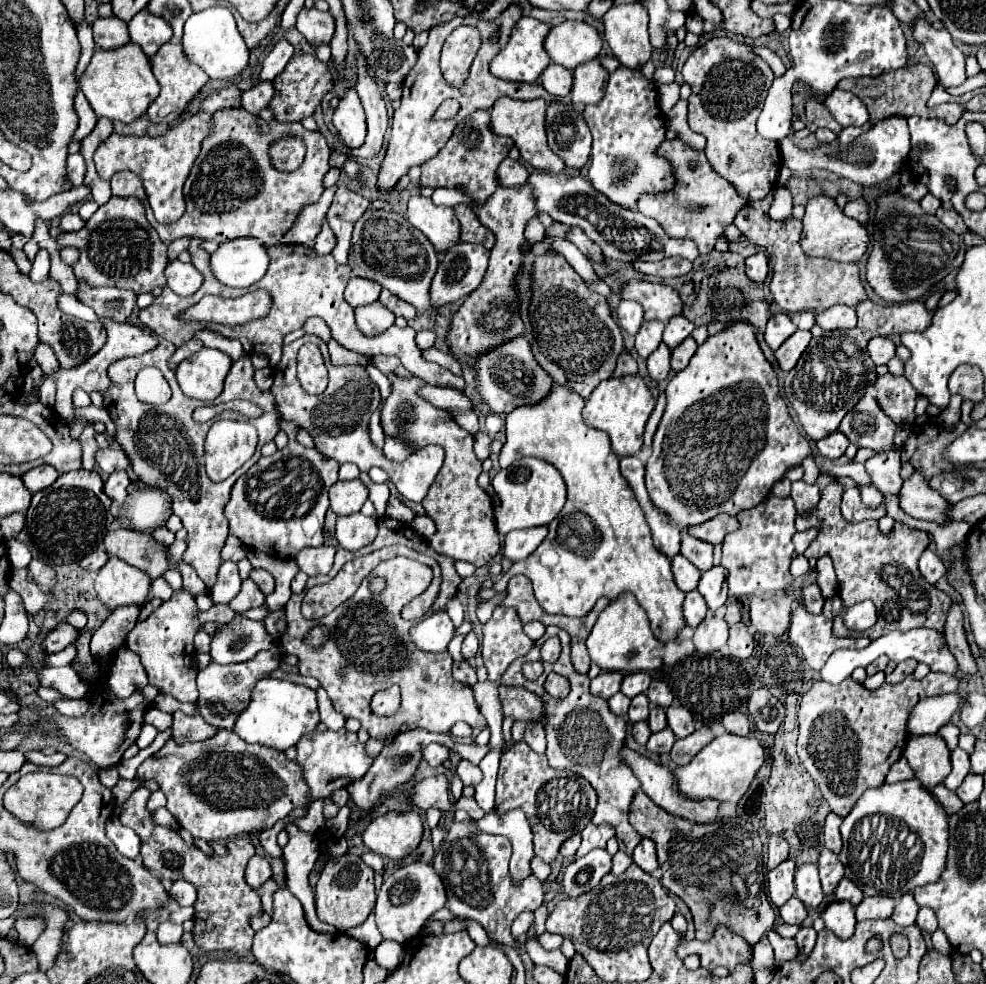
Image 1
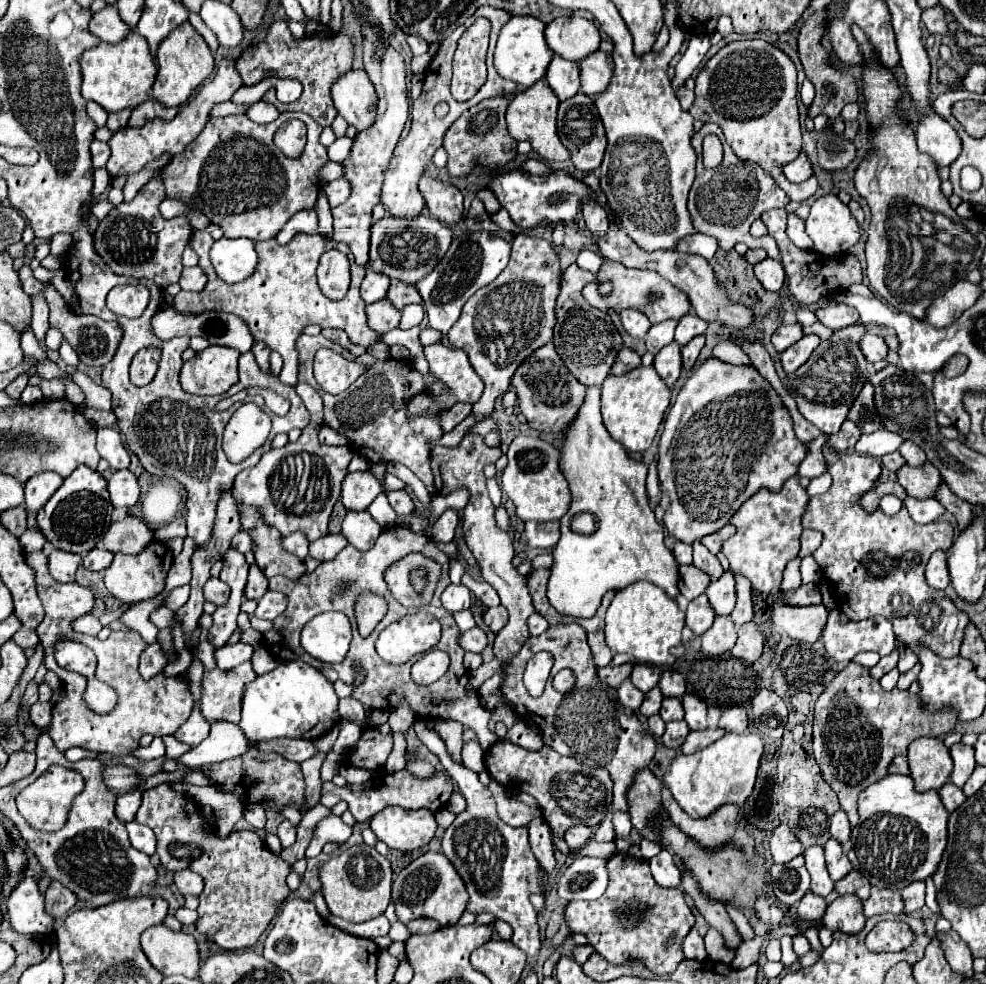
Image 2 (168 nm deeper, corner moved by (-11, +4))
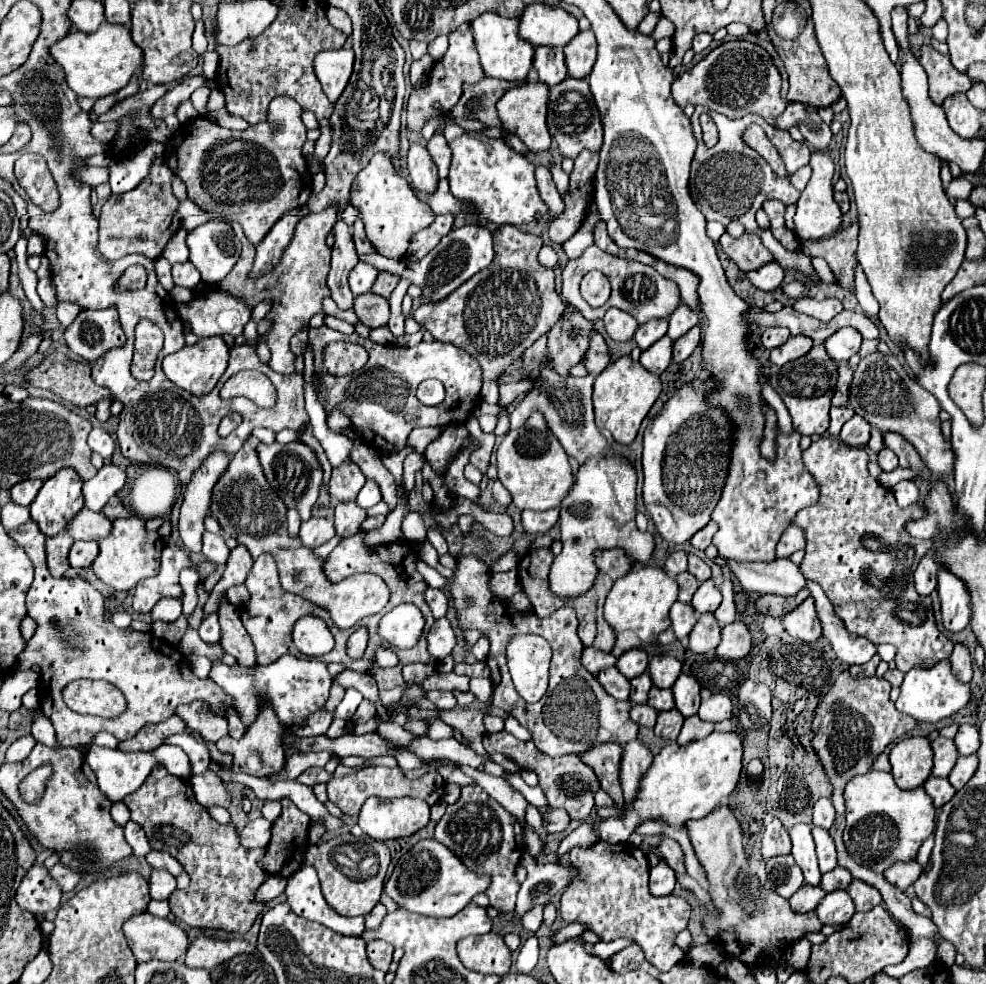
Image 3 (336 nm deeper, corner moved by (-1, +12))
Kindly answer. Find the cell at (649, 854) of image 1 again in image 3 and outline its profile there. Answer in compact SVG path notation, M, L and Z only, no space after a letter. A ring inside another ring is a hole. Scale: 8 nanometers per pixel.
M660 859L658 865L650 867L650 893L652 895L656 895L656 897L668 895L668 893L672 893L674 885L676 885L676 875L664 859Z

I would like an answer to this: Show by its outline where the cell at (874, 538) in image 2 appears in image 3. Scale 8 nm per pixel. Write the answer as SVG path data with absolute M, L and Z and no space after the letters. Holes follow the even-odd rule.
M820 437L802 453L802 459L806 469L810 471L810 475L820 487L818 503L798 511L798 515L794 517L794 523L804 529L808 541L806 555L800 565L802 575L806 579L816 581L824 589L830 603L834 605L836 615L844 621L850 633L866 637L872 643L892 643L896 647L896 657L894 657L896 669L906 673L910 671L910 667L918 663L928 667L930 663L948 659L954 643L936 627L932 599L918 595L912 579L918 561L928 551L934 549L934 543L930 543L930 539L926 541L926 539L910 537L906 531L906 523L910 523L910 519L922 519L926 511L920 509L920 505L910 505L906 509L898 507L892 491L884 489L880 483L876 483L870 477L868 453L860 447L848 447L844 443L838 443L832 437ZM906 561L908 561L908 575L906 575ZM866 571L870 571L870 575L866 575ZM906 577L908 577L908 585L906 585ZM906 603L910 603L912 613L906 613Z

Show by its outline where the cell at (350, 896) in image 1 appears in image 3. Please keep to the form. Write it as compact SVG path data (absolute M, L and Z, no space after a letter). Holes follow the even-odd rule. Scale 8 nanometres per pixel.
M342 833L322 845L310 845L304 853L304 863L314 865L322 883L322 895L326 903L340 915L368 915L380 899L386 869L390 863L390 851L382 841L370 837L354 837Z

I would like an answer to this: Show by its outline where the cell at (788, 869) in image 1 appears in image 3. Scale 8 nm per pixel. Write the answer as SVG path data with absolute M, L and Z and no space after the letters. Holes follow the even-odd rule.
M780 855L780 857L768 859L766 871L768 871L768 879L774 891L786 899L790 899L804 883L802 871L796 865L792 855Z

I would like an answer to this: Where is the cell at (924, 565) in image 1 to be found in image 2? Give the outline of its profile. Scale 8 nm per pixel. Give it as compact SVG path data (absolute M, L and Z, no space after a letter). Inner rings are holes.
M936 551L936 553L930 557L930 561L928 561L928 565L926 565L926 581L928 581L928 585L930 585L932 589L938 589L938 591L942 591L942 589L948 587L950 579L948 579L946 553Z

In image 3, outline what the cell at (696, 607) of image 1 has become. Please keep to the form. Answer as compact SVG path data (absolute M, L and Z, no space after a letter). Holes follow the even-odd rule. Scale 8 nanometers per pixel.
M676 601L670 609L670 619L672 619L672 629L676 633L678 639L690 635L694 623L698 621L698 613L694 611L694 607L690 603L682 603Z

